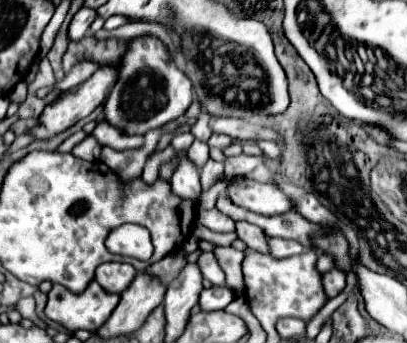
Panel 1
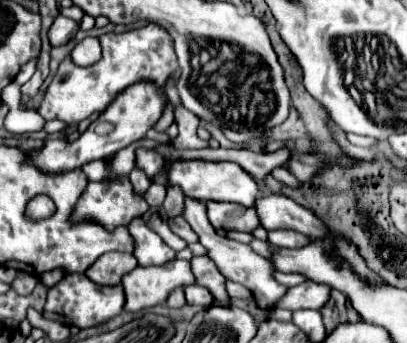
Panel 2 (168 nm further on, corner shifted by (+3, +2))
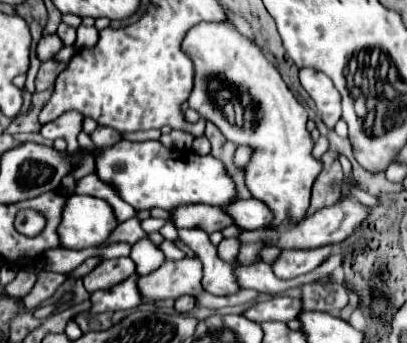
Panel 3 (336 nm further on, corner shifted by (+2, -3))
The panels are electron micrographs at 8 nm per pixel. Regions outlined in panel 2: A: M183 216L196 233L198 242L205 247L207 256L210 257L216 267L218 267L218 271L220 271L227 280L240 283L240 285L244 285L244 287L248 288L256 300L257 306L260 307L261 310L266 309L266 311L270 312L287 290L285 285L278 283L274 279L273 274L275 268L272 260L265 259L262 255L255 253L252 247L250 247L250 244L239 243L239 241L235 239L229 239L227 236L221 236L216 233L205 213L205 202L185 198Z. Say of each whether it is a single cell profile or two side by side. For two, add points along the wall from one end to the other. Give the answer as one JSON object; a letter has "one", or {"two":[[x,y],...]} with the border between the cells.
{"A":"one"}

